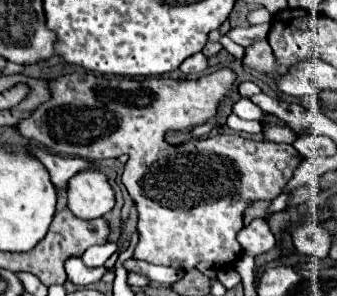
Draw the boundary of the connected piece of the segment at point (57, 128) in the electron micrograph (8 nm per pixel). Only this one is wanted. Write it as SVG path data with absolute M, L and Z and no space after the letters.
M217 70L209 76L201 76L197 80L173 80L167 76L151 76L145 80L135 80L135 78L121 78L121 76L105 76L105 74L97 74L97 72L85 72L85 74L65 74L59 76L55 80L49 82L49 92L51 92L51 100L43 102L41 106L37 106L29 118L23 118L17 128L19 132L27 138L33 140L41 146L45 146L51 152L57 154L65 154L65 156L79 156L85 160L101 160L101 158L109 158L112 156L120 156L129 154L129 162L125 164L125 176L123 176L123 184L129 192L129 196L133 198L137 212L139 212L139 240L137 246L133 250L133 258L135 260L143 260L149 264L163 264L163 266L173 266L173 268L183 268L183 270L191 270L195 268L199 262L211 262L215 266L229 266L233 262L237 262L241 258L241 246L235 238L235 234L243 228L243 212L251 202L257 200L273 200L281 194L283 186L289 182L289 178L293 176L293 170L301 164L301 154L297 154L297 150L289 144L275 144L275 142L255 142L255 140L247 140L243 136L211 136L205 140L187 140L181 146L171 146L165 142L165 134L169 131L181 131L191 129L203 122L209 122L215 114L217 114L217 104L221 104L229 92L231 86L235 82L235 74L231 70Z

